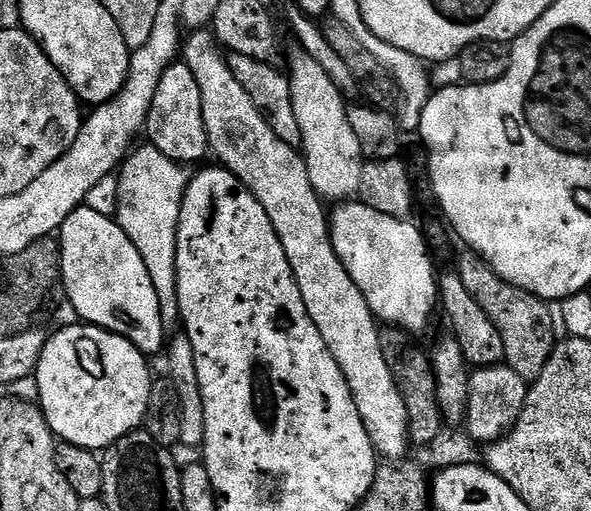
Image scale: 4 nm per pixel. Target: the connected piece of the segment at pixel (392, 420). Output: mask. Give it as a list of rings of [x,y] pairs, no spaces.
[[[202,27],[185,38],[180,50],[181,60],[186,62],[196,79],[196,87],[200,87],[200,103],[204,107],[204,127],[211,154],[218,156],[217,164],[228,170],[248,192],[264,207],[264,215],[272,223],[276,235],[280,239],[280,247],[284,247],[284,255],[288,255],[288,267],[292,267],[292,275],[296,279],[296,287],[300,287],[300,295],[304,299],[304,307],[308,307],[308,315],[312,323],[316,323],[316,331],[320,331],[320,339],[332,351],[332,359],[340,363],[340,371],[344,371],[344,379],[352,391],[352,399],[356,403],[356,411],[360,411],[360,419],[364,423],[364,431],[368,431],[368,439],[372,439],[375,454],[382,459],[402,459],[407,456],[406,448],[412,442],[408,431],[408,415],[404,411],[404,401],[396,391],[396,383],[392,383],[392,371],[384,359],[384,351],[380,347],[380,325],[374,313],[368,307],[360,287],[352,283],[352,275],[340,263],[340,255],[336,255],[336,247],[330,234],[330,218],[327,206],[317,191],[312,187],[312,179],[308,179],[306,159],[295,146],[276,139],[276,131],[266,122],[266,117],[248,99],[248,91],[236,83],[232,76],[227,54],[218,43],[209,28]]]

